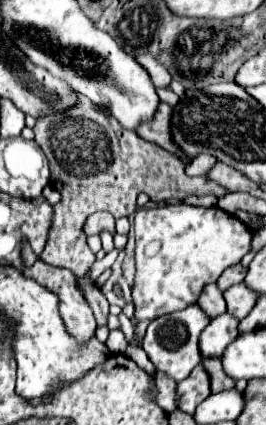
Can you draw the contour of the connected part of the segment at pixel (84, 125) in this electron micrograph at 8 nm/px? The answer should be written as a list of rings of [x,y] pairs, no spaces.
[[[76,94],[74,106],[36,118],[34,134],[36,144],[48,158],[52,188],[62,196],[62,200],[54,206],[48,240],[40,258],[52,266],[68,268],[76,276],[98,326],[102,326],[108,316],[108,300],[102,290],[96,290],[88,274],[96,256],[88,248],[86,234],[82,232],[86,218],[98,210],[112,212],[114,218],[130,216],[136,210],[136,196],[140,192],[146,192],[150,200],[160,202],[166,198],[184,200],[186,196],[206,194],[224,196],[226,190],[220,190],[216,182],[208,182],[206,178],[186,176],[184,162],[176,158],[176,154],[140,138],[138,134],[132,134],[130,130],[124,130],[108,116],[106,110],[88,102],[82,94]]]

